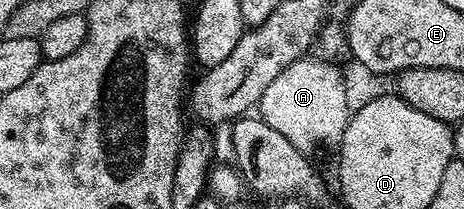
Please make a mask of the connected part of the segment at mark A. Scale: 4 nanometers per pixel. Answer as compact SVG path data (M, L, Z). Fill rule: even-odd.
M302 58L287 66L287 70L263 90L259 105L260 119L306 154L312 153L316 144L340 145L351 115L344 74L325 60L309 59Z

